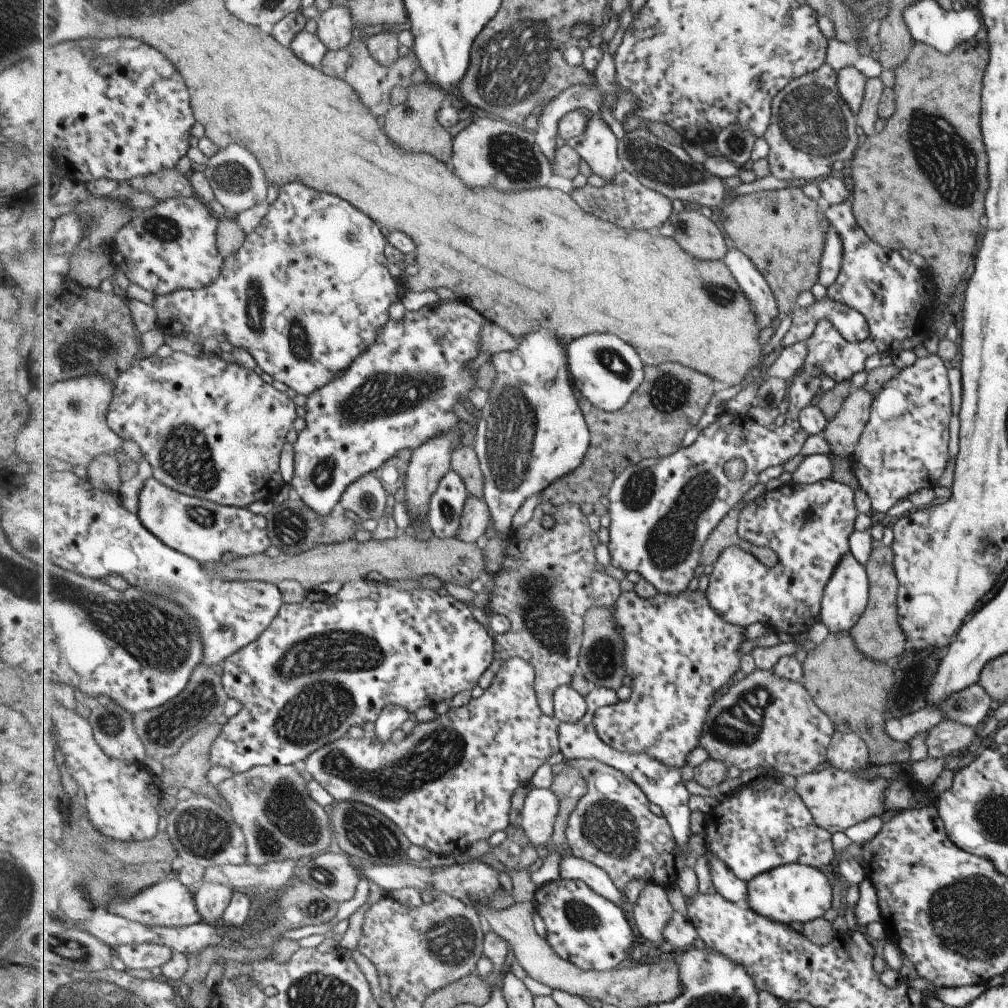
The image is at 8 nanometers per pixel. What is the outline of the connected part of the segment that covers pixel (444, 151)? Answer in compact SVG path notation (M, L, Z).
M425 81L419 84L413 84L409 89L409 96L405 104L392 106L387 115L383 116L382 123L387 132L387 136L401 146L405 152L413 154L431 154L439 158L441 162L450 163L453 154L454 137L449 134L445 126L438 119L441 112L441 104L449 98L447 92L441 88L433 86L431 82Z

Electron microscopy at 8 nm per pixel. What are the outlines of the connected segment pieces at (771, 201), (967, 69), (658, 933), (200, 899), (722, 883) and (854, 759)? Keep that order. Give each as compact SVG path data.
M801 184L731 197L716 214L733 247L743 250L765 276L777 298L781 317L797 308L801 292L818 280L819 254L823 254L830 225L817 204L803 196Z
M971 38L963 44L957 44L951 52L941 54L935 48L913 42L905 60L894 70L894 84L892 86L895 96L895 112L891 114L884 124L881 133L876 133L872 137L865 137L865 144L857 148L857 154L853 156L851 165L846 167L844 174L847 174L853 181L852 215L859 223L859 227L875 243L881 247L888 247L889 250L909 250L919 254L925 264L930 268L930 275L934 278L936 293L940 297L947 298L958 285L963 272L967 270L969 262L975 253L979 243L979 218L983 216L983 194L987 190L987 170L985 170L985 152L983 152L983 142L981 142L981 132L979 132L979 90L981 90L981 80L987 64L987 42L979 38Z
M649 882L640 891L633 906L636 927L647 945L661 945L666 940L663 932L675 914L666 891L665 886Z
M205 884L197 892L196 903L199 912L203 914L203 920L211 925L218 925L221 916L225 916L225 910L232 903L234 891L225 884Z
M710 855L709 864L711 865L711 874L717 893L724 896L731 902L740 903L748 906L749 890L747 882L741 880L721 858Z
M836 732L825 756L831 767L845 771L859 771L869 767L865 741L857 733Z

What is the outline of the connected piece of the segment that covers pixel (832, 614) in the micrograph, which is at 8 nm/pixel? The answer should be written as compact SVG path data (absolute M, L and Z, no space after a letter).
M847 552L845 556L841 556L840 563L837 564L836 570L833 572L829 580L829 588L824 590L824 600L821 600L821 622L827 628L829 633L837 634L837 632L847 632L853 624L863 614L868 600L868 580L864 566L861 566L853 554Z

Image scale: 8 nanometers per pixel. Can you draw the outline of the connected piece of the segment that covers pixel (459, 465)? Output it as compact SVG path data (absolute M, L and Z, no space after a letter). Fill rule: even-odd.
M472 446L456 448L452 454L452 470L463 478L471 496L483 498L483 472Z

